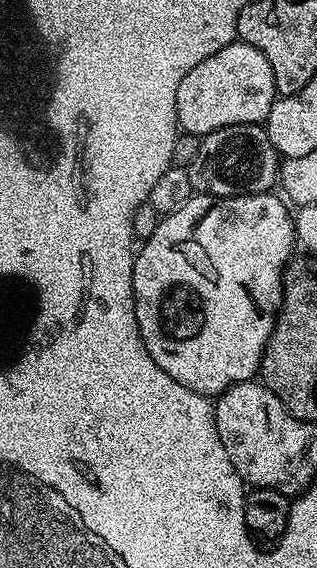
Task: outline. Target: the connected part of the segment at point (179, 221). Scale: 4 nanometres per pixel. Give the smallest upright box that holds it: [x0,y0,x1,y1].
[133,192,296,399]

